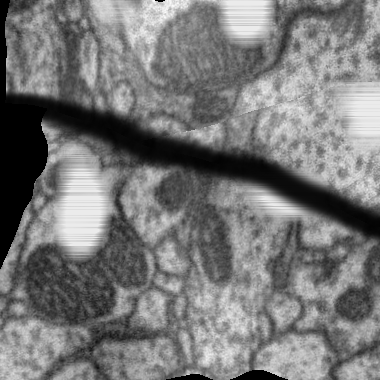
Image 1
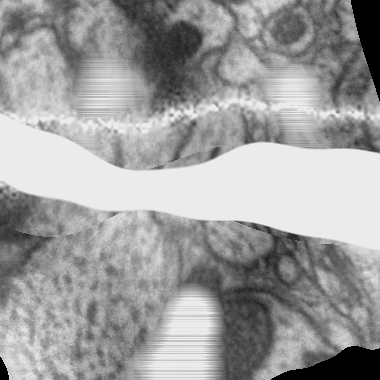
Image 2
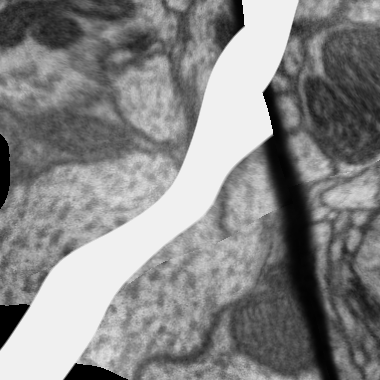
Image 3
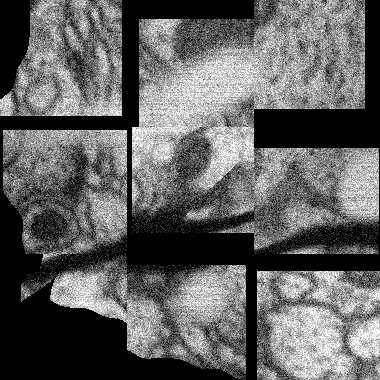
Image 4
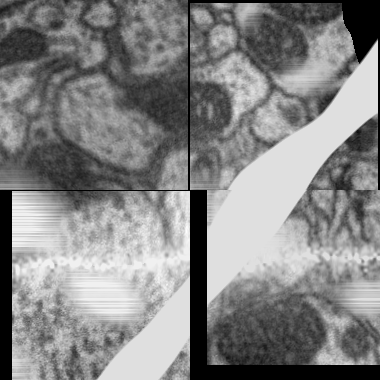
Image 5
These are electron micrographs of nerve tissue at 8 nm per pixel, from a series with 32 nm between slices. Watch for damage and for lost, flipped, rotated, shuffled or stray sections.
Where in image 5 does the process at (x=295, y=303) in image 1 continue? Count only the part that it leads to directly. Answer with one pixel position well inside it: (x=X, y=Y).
(x=101, y=14)

